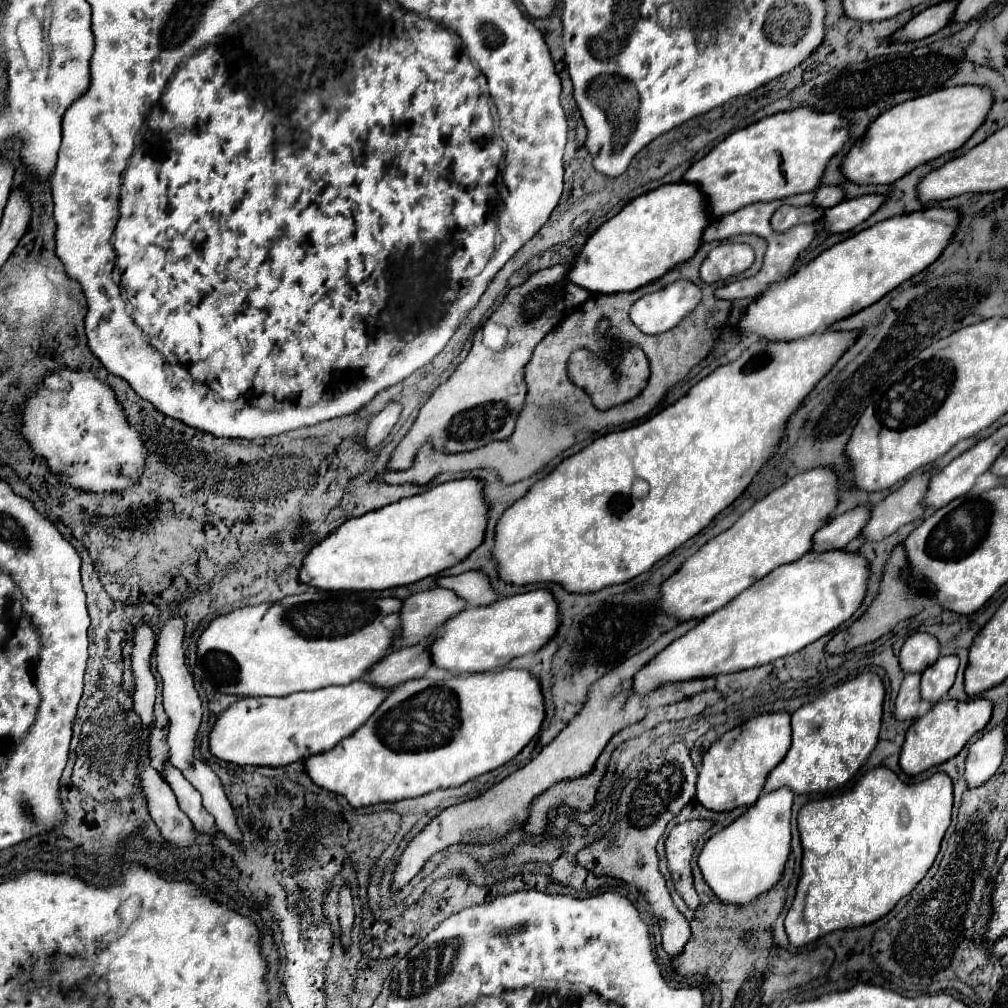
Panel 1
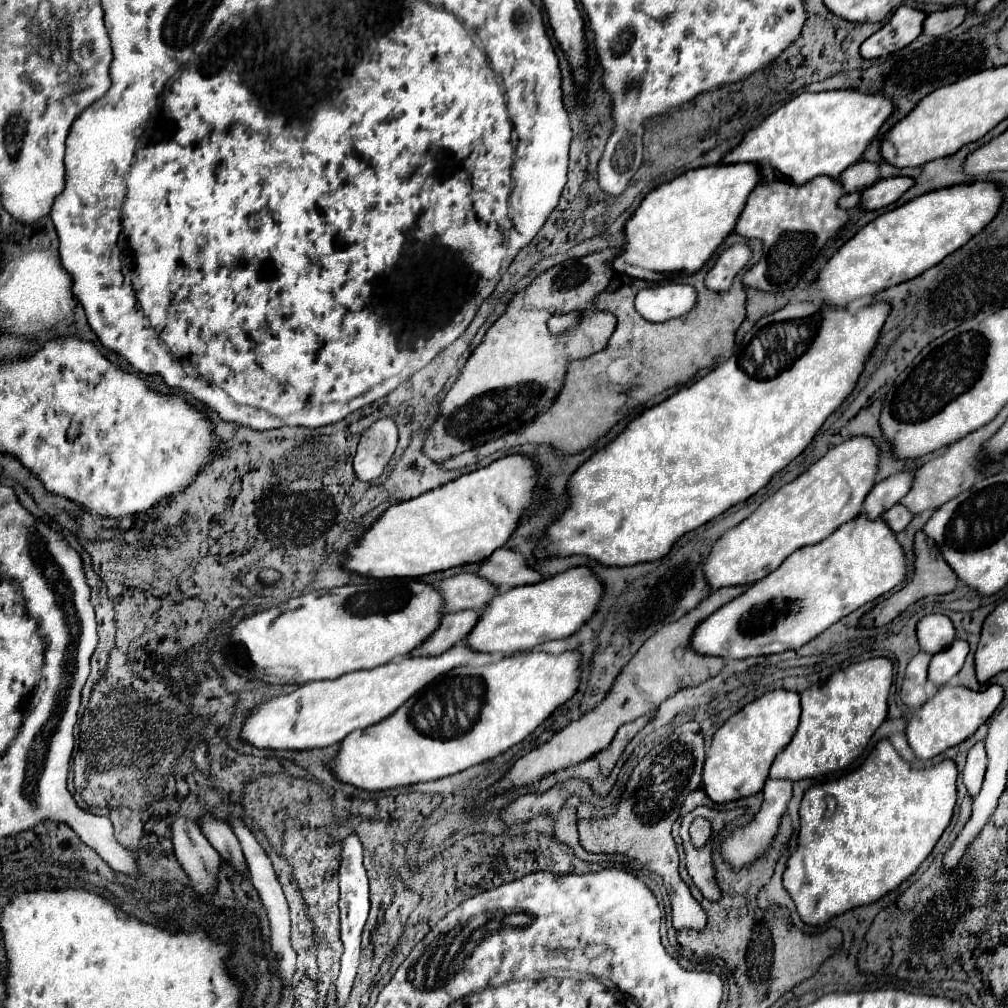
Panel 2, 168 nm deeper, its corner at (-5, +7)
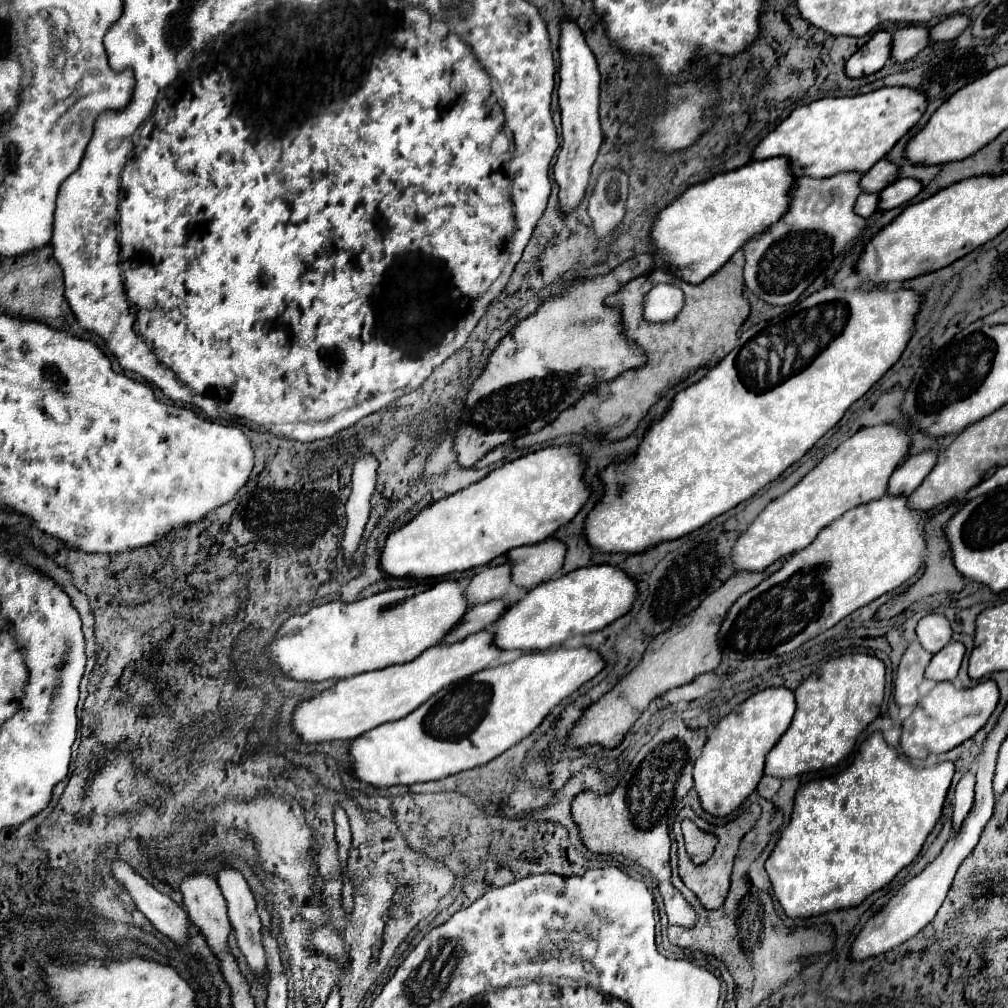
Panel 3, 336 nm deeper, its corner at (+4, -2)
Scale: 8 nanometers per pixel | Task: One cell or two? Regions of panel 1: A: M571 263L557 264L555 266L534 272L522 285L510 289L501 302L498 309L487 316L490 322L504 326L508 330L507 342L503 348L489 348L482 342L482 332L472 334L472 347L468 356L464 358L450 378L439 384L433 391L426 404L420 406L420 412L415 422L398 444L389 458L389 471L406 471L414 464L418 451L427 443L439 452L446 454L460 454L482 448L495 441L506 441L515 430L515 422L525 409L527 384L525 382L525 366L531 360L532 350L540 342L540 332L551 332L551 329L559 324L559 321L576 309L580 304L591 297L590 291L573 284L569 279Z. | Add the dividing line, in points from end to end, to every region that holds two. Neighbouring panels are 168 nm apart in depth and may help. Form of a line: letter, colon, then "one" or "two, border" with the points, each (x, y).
A: one

